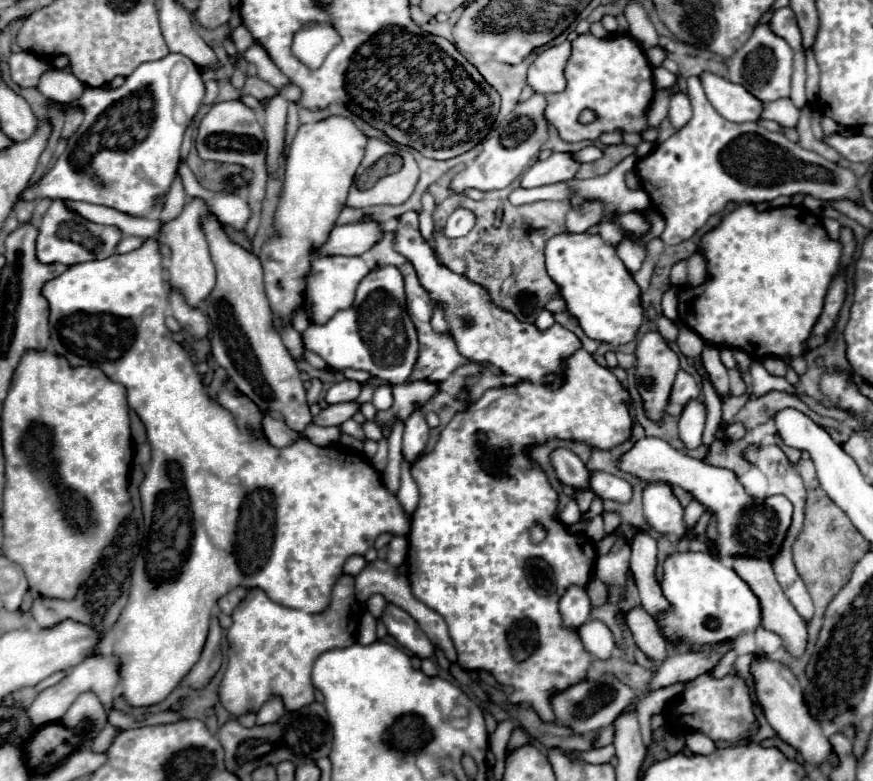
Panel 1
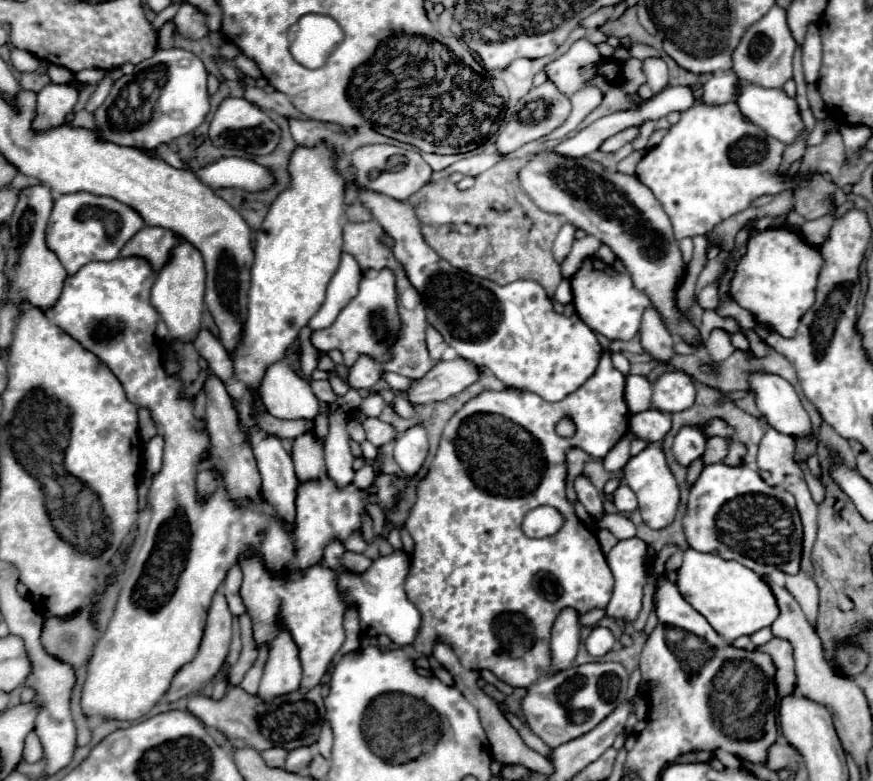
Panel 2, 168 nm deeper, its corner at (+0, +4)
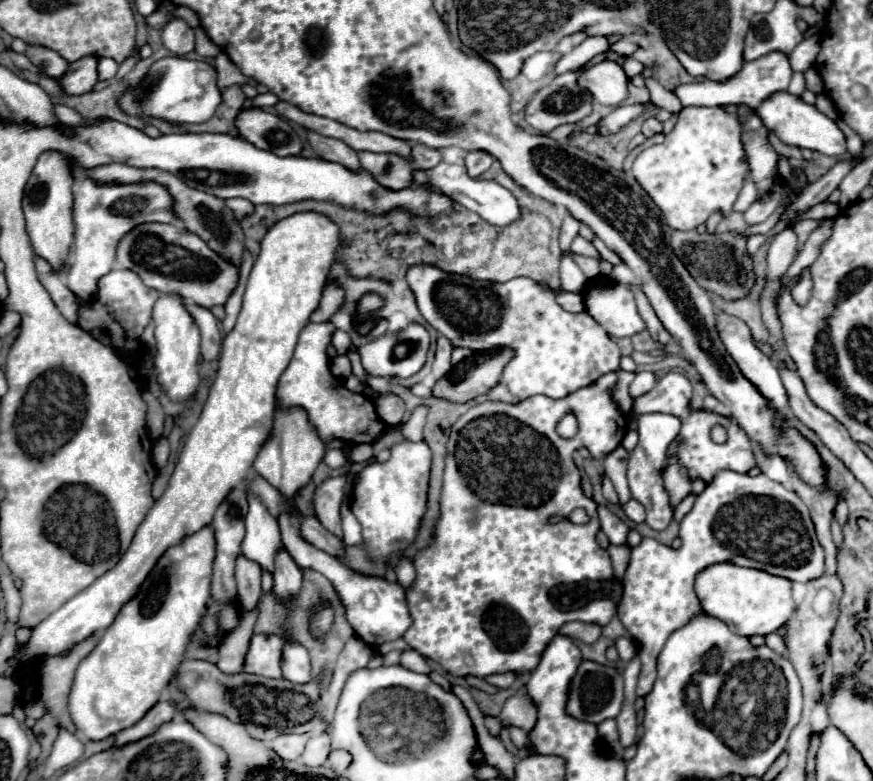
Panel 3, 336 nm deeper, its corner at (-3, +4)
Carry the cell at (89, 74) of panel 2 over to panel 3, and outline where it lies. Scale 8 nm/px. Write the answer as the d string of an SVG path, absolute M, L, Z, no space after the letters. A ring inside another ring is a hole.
M100 58L98 62L98 74L100 74L100 80L110 80L114 78L118 70L118 62L112 60L112 58Z

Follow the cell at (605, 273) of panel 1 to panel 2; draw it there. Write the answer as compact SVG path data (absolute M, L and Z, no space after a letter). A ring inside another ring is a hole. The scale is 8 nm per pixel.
M585 258L569 282L573 290L573 306L593 332L599 332L609 340L631 340L639 332L641 316L651 306L651 300L643 290L633 286L629 272L617 272L599 258Z

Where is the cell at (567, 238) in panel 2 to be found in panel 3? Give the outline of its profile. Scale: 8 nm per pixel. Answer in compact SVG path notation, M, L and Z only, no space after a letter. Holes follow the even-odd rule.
M564 256L562 258L562 264L560 264L560 282L562 282L562 290L564 292L576 292L580 294L586 284L588 284L588 278L584 276L584 272L574 264L572 258Z

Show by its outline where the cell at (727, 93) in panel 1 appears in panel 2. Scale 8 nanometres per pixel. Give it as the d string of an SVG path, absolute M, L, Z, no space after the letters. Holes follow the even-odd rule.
M739 84L737 106L747 120L785 144L791 144L795 136L803 132L797 102L787 98L783 90L765 90L763 86Z

